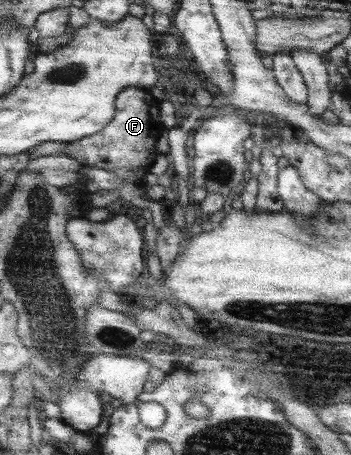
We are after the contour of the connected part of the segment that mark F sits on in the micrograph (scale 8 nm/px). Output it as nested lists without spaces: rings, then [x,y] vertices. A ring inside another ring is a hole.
[[[133,86],[124,88],[124,89],[120,92],[120,94],[116,96],[116,100],[115,100],[115,115],[113,116],[113,119],[108,123],[109,126],[106,125],[104,128],[102,128],[101,131],[97,131],[96,134],[86,136],[86,137],[84,137],[83,139],[79,139],[79,140],[73,141],[72,143],[65,143],[64,150],[63,150],[63,151],[57,152],[57,154],[64,154],[65,156],[68,156],[69,158],[73,158],[73,160],[75,160],[75,162],[78,162],[81,166],[93,167],[93,168],[98,168],[98,169],[101,169],[101,170],[106,170],[107,172],[112,172],[115,176],[117,176],[117,178],[120,178],[120,180],[122,180],[122,183],[121,183],[117,188],[114,188],[114,189],[111,190],[111,191],[99,191],[99,192],[95,192],[95,194],[91,193],[91,194],[89,195],[89,206],[90,206],[90,209],[93,209],[93,208],[94,208],[94,209],[97,209],[97,208],[98,208],[98,209],[99,209],[99,208],[104,209],[104,207],[105,207],[106,205],[108,205],[108,204],[111,203],[111,202],[115,202],[116,200],[117,200],[117,201],[121,201],[122,203],[130,203],[131,206],[134,206],[135,208],[140,208],[140,209],[142,209],[142,210],[143,210],[143,209],[149,210],[149,212],[151,213],[151,220],[153,221],[153,228],[154,228],[157,232],[159,232],[159,229],[161,229],[161,227],[163,227],[163,224],[164,224],[164,222],[165,222],[165,214],[163,214],[163,210],[165,209],[165,207],[166,207],[168,204],[167,204],[167,202],[160,202],[160,201],[157,202],[157,201],[146,200],[146,199],[141,195],[141,188],[144,187],[144,183],[145,183],[145,181],[144,181],[144,179],[143,179],[144,174],[147,173],[147,172],[149,172],[149,167],[150,167],[151,163],[153,162],[153,160],[156,158],[156,155],[157,155],[157,152],[154,150],[154,148],[155,148],[155,141],[158,139],[158,136],[165,130],[165,128],[163,127],[163,125],[161,125],[161,122],[159,121],[159,116],[158,116],[158,105],[159,105],[159,104],[160,104],[159,100],[157,100],[150,92],[149,92],[149,94],[147,94],[147,92],[145,92],[145,90],[143,90],[143,89],[137,90],[137,87],[133,87]],[[133,168],[139,168],[139,170],[141,170],[141,172],[143,172],[143,177],[140,177],[140,178],[134,177],[134,176],[132,175],[132,173],[131,173],[131,170],[133,170]]]

